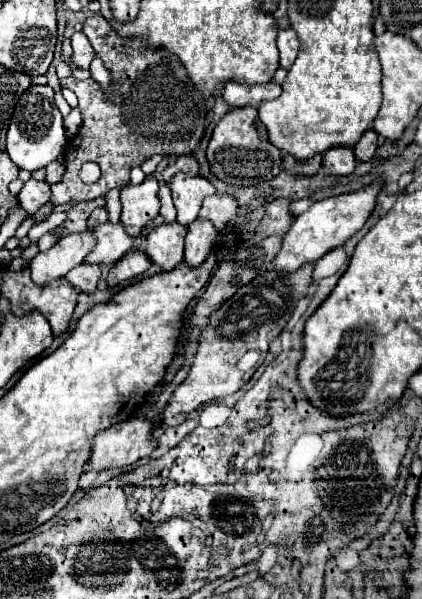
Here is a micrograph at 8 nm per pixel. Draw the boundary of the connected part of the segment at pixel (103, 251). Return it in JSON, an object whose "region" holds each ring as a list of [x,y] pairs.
{"region":[[[106,222],[106,224],[100,224],[96,230],[96,248],[86,256],[86,264],[114,264],[118,262],[134,244],[136,240],[126,234],[124,230],[124,224],[118,222],[118,224],[112,224],[112,222]]]}

